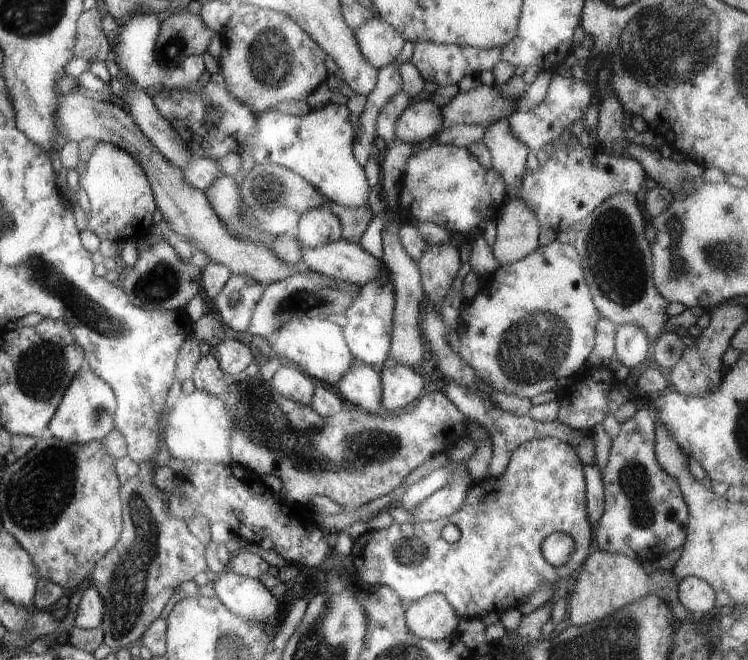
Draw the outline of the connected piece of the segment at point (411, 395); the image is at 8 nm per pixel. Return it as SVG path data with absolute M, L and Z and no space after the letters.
M387 363L378 370L381 383L380 406L383 412L405 408L421 396L425 382L411 367Z

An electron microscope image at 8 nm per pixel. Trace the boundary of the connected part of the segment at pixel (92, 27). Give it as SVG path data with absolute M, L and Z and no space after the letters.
M102 10L81 11L75 23L76 39L72 53L85 60L104 61L111 54L111 46L102 29Z

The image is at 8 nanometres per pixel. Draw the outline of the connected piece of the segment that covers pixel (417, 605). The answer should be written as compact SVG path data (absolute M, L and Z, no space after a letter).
M442 592L426 594L404 607L404 624L414 636L428 641L454 636L460 616Z

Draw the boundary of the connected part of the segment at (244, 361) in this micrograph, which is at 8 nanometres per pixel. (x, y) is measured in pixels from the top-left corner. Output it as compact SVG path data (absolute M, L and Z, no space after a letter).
M235 339L221 340L211 348L211 353L225 376L241 374L257 358L253 349Z

